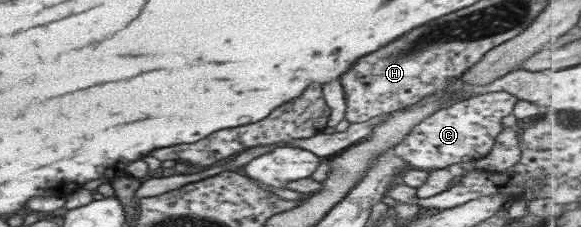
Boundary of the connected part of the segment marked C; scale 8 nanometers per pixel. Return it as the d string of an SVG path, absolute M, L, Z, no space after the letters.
M499 91L444 105L411 128L403 140L391 148L392 152L406 160L412 168L426 171L458 162L477 162L491 150L495 137L503 128L504 118L512 114L515 101L512 94Z

